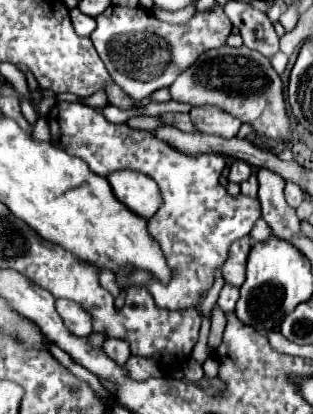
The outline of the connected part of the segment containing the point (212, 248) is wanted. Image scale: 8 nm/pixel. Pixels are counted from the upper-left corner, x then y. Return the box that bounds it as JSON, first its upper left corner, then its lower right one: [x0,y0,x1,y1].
[49,102,261,310]

